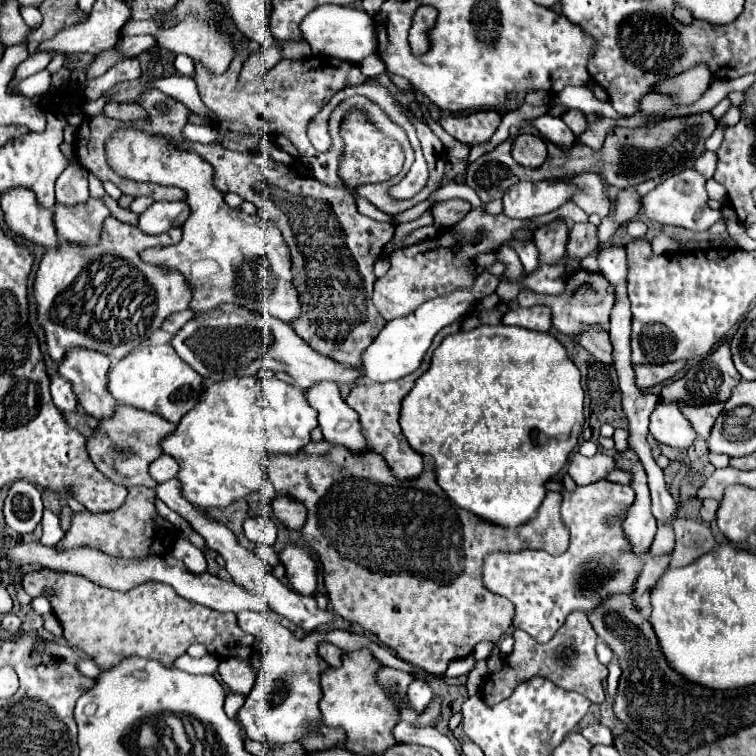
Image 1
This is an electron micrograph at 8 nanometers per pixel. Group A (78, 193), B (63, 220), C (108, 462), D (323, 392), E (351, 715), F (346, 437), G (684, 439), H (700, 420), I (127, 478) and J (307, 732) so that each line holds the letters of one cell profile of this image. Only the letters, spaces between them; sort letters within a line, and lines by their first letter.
A
B
C I
D F
E
G
H
J

